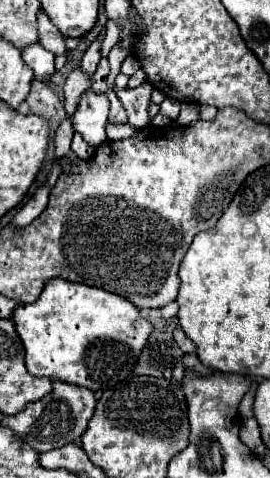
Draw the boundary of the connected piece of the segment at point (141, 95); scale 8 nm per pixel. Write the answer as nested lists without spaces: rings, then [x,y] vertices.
[[[144,83],[136,89],[118,89],[116,87],[116,95],[122,101],[126,115],[128,115],[128,125],[132,127],[146,127],[148,123],[148,101],[150,101],[150,91],[152,85]]]

